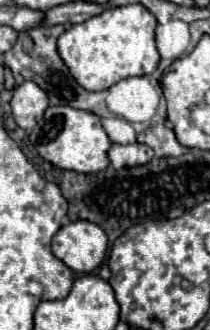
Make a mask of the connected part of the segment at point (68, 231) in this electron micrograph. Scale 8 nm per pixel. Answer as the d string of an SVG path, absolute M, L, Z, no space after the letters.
M73 221L57 231L51 249L53 255L75 273L91 273L105 259L107 235L95 223Z

